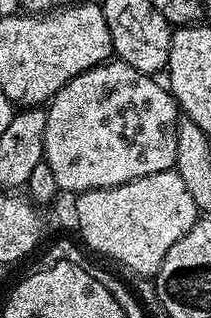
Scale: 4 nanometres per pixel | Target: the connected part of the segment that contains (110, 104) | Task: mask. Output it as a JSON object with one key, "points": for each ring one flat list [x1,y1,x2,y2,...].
{"points":[[108,61,73,77,51,98,46,108,43,162,53,169,60,192,92,191,125,185,149,173,172,170,177,157,177,121,181,114,174,95,158,78,133,69,133,65]]}

